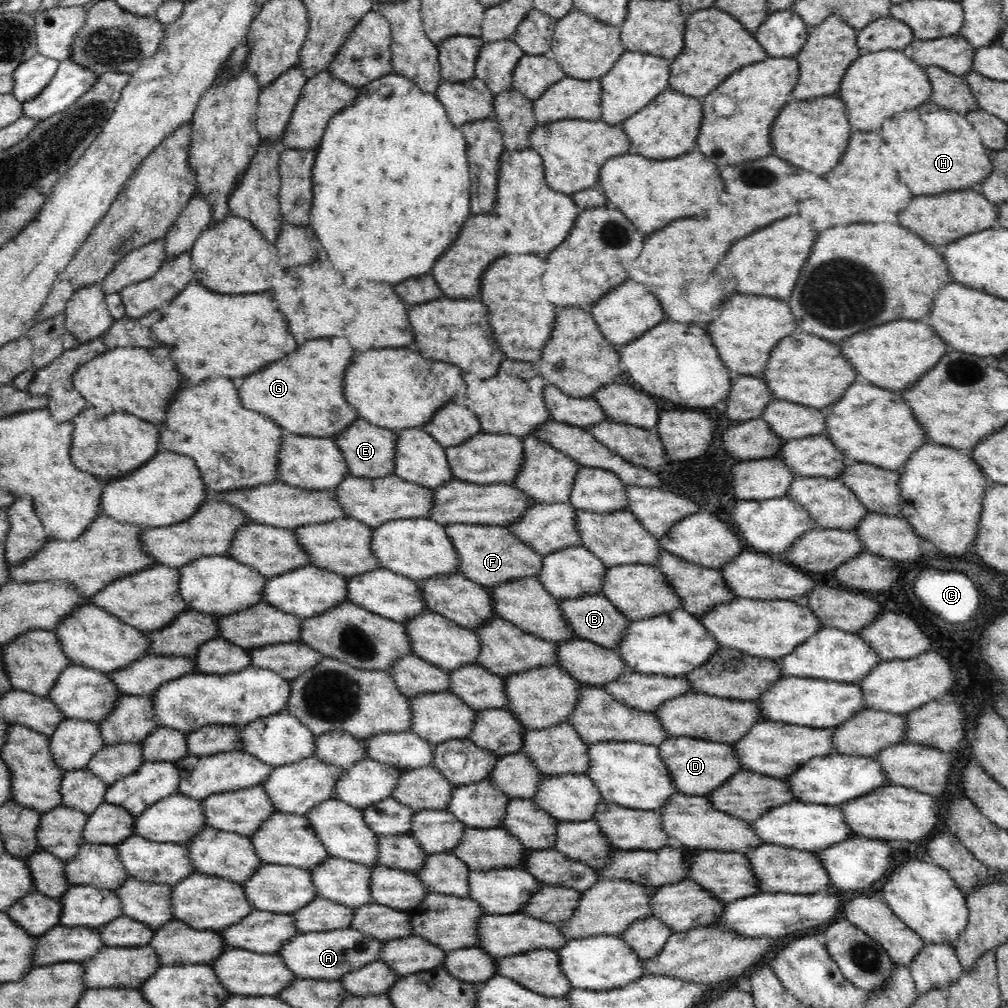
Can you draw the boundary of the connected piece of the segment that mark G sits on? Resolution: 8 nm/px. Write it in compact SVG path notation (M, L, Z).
M346 337L308 340L290 356L284 356L274 364L248 374L238 388L242 406L271 418L290 434L332 437L359 417L343 396L342 378L350 356L356 356L356 353Z

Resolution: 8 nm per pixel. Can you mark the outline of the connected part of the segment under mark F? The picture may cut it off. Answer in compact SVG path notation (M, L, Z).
M466 523L444 524L447 535L458 553L458 569L470 582L484 588L494 588L516 578L532 578L542 570L542 558L533 548L526 546L500 525L475 525Z

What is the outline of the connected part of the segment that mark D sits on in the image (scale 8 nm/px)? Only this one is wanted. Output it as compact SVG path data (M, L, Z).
M691 736L670 737L657 746L660 758L668 767L674 786L680 793L694 796L706 796L721 784L724 784L741 768L733 745L719 743Z

